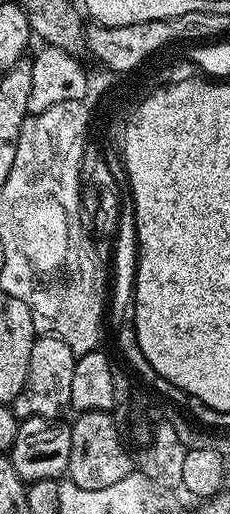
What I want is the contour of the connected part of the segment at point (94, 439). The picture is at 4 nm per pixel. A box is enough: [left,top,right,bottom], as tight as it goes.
[66,410,135,488]

